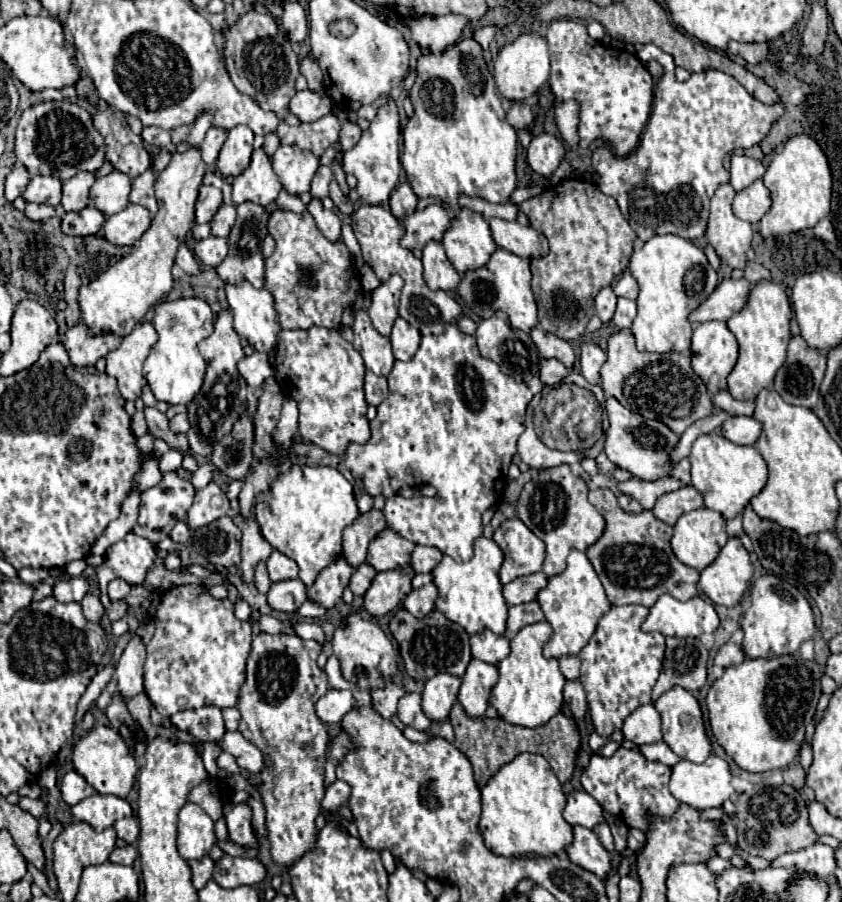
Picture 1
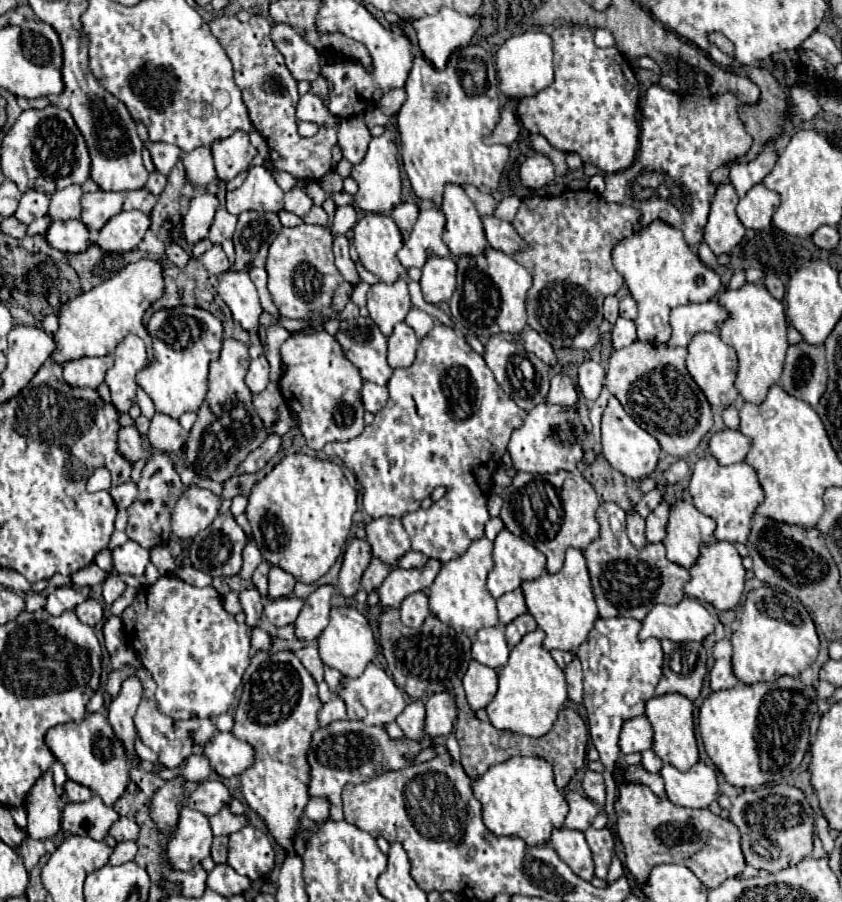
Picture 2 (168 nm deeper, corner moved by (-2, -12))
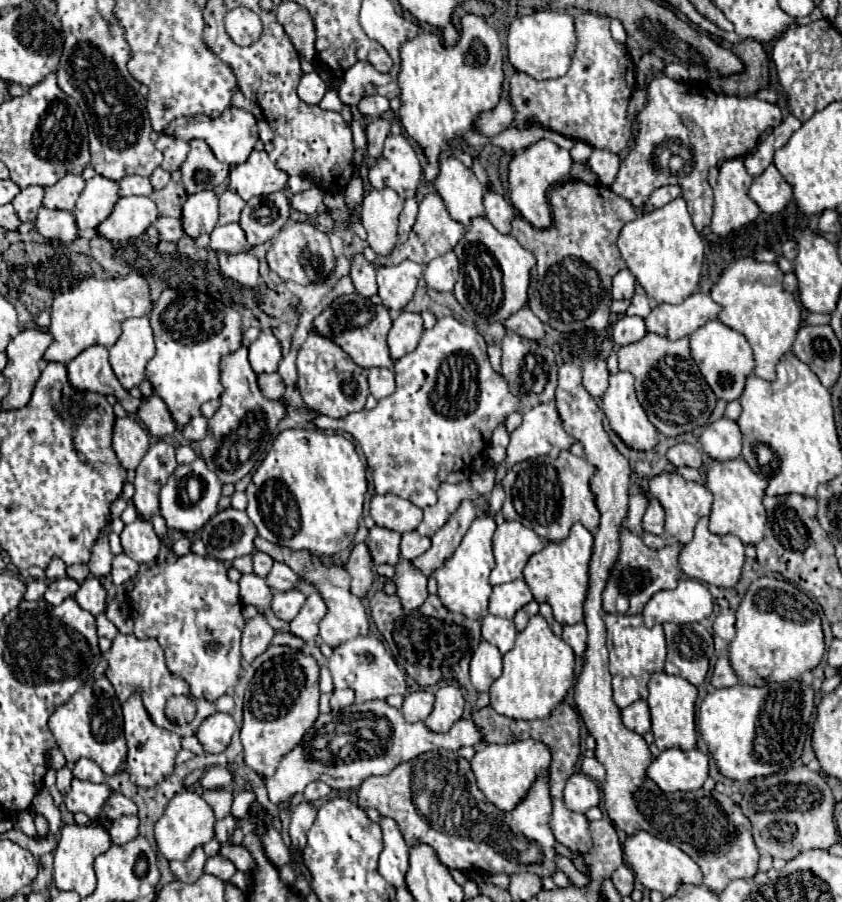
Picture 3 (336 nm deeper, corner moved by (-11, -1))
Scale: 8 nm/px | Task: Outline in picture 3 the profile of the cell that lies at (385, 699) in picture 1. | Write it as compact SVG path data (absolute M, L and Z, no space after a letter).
M355 636L337 648L333 648L333 654L329 656L329 670L333 676L335 688L353 688L355 690L355 702L363 704L367 700L385 700L391 694L403 694L407 692L405 672L397 666L395 658L385 650L383 642L375 636Z

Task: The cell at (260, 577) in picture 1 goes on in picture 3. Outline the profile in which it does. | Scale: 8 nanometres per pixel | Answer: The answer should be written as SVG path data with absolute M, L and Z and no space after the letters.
M255 552L253 554L253 572L257 576L265 578L265 574L269 574L271 566L273 566L273 558L269 558L267 554L263 554L263 552Z

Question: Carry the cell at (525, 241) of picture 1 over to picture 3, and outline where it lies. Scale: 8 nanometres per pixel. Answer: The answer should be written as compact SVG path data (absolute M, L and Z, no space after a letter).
M485 190L485 196L483 196L483 206L485 206L485 216L487 220L501 232L501 234L509 234L509 226L511 226L511 220L515 218L515 208L505 202L505 198L493 190Z

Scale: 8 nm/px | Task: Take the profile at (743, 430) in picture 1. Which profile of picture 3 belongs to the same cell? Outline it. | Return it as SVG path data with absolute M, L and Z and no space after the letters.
M727 418L715 420L699 436L699 444L713 460L723 462L737 458L741 454L741 432L737 430L737 422L729 422Z

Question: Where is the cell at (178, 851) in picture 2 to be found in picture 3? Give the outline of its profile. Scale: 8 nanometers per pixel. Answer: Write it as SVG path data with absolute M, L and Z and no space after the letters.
M185 790L169 800L163 816L155 824L157 848L167 860L181 860L183 862L185 858L189 858L193 848L203 846L213 838L213 824L215 824L213 808L197 792Z

